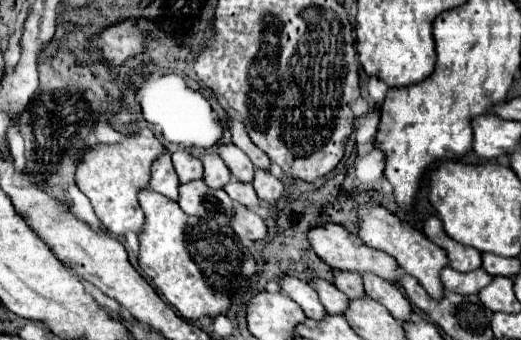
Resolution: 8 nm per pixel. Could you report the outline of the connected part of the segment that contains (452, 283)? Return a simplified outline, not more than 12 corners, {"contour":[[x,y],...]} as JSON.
{"contour":[[446,267],[440,275],[448,291],[480,293],[494,277],[482,271],[458,273]]}

